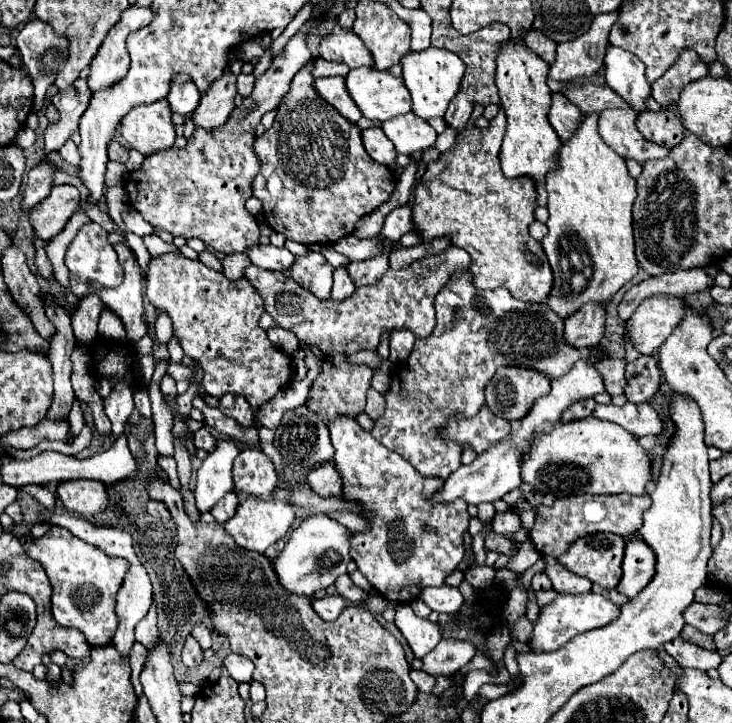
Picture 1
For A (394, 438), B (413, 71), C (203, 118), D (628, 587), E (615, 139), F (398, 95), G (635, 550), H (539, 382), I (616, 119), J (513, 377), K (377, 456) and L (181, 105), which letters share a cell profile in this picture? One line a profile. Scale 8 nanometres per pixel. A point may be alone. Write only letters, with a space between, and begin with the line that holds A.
A
B
C
D G
E I
F
H J
K
L

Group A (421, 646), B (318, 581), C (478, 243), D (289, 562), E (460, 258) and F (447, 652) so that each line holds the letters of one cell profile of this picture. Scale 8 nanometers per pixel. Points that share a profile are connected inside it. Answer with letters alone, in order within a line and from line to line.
A
B D
C
E
F

